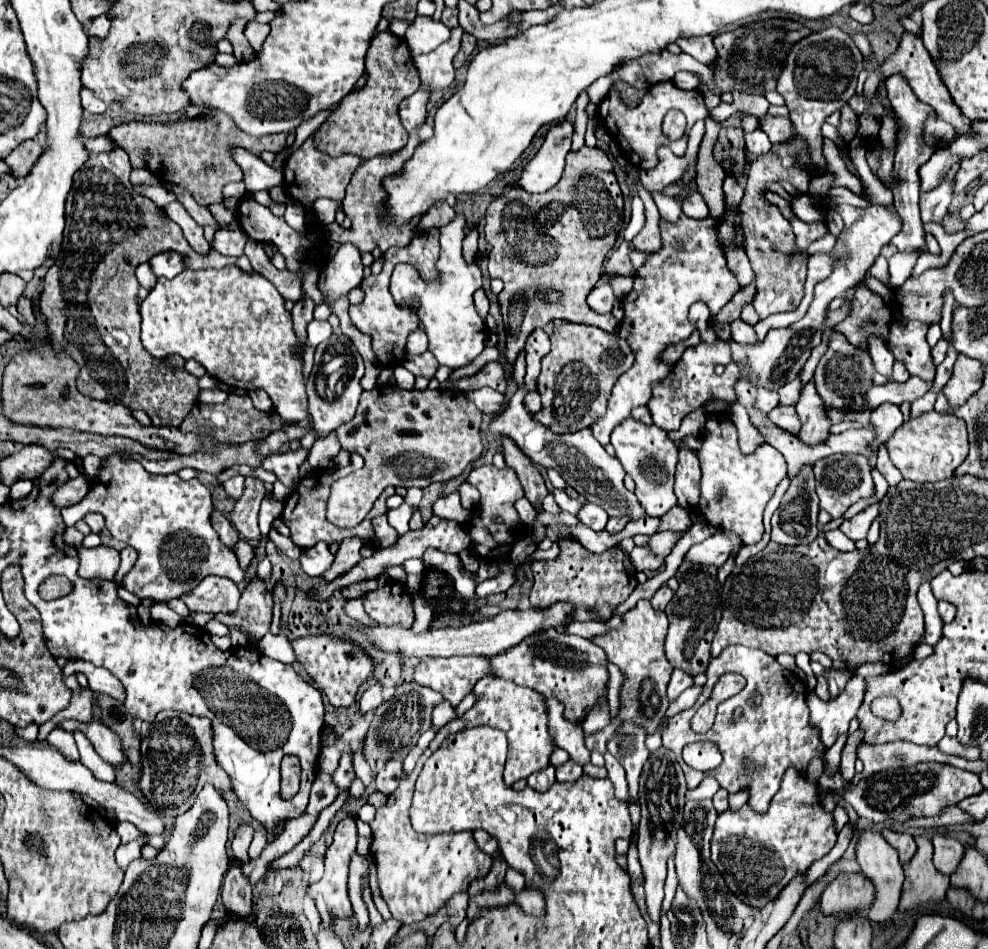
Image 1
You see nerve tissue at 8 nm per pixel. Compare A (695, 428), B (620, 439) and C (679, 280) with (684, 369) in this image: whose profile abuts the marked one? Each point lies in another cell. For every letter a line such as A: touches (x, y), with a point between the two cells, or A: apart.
A: touches (684, 418)
B: touches (659, 427)
C: touches (657, 382)

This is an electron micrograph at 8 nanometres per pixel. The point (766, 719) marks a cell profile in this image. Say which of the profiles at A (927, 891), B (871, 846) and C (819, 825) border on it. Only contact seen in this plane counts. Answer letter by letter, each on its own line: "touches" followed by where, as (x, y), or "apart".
A: apart
B: apart
C: touches (775, 792)

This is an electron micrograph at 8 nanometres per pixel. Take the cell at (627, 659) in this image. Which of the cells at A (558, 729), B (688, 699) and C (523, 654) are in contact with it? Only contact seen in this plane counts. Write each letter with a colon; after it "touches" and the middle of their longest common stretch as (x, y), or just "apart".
A: touches (586, 745)
B: touches (666, 709)
C: touches (606, 667)

